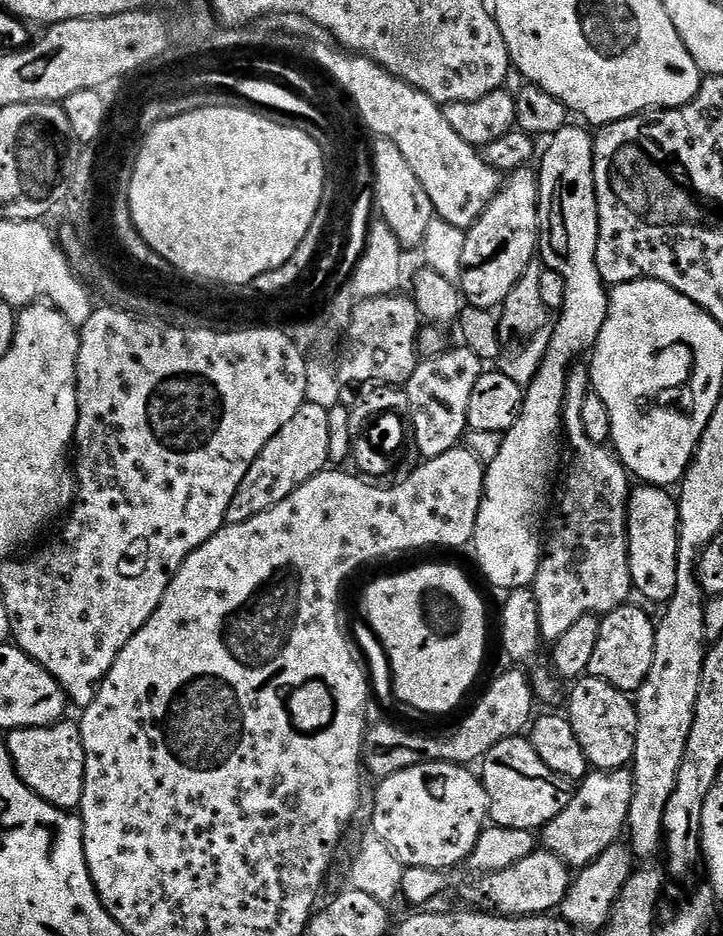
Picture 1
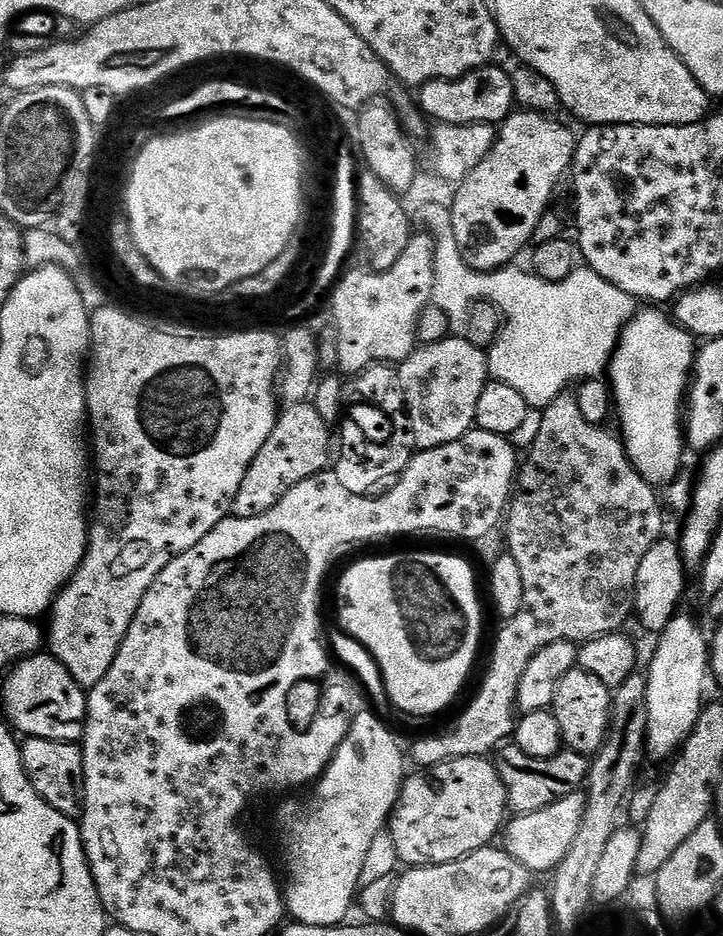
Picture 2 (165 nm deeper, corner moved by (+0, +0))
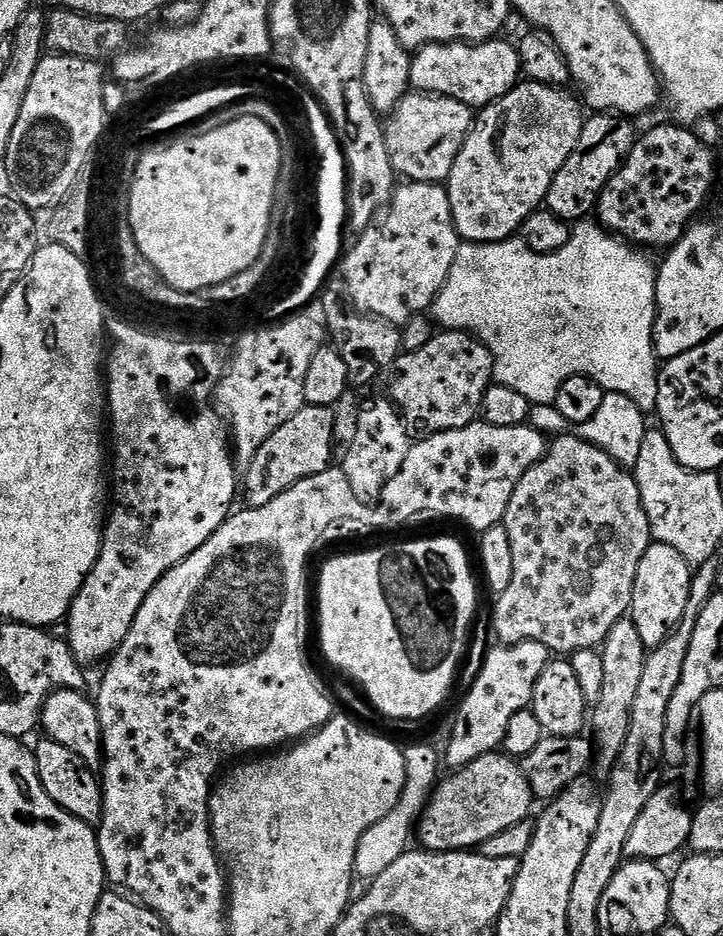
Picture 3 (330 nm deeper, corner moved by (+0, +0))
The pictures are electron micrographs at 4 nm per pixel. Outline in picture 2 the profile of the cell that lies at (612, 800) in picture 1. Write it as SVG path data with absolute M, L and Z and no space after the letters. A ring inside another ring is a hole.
M579 791L574 794L566 794L566 798L542 810L513 815L502 832L504 851L509 852L519 864L526 866L529 873L555 873L556 867L566 858L570 846L574 843L574 838L578 835L578 828L582 826L582 816L587 805L587 795Z

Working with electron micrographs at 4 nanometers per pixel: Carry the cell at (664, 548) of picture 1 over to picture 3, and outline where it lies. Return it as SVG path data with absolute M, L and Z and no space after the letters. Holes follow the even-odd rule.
M653 542L646 554L642 554L642 562L638 562L638 574L634 578L630 619L634 626L638 626L638 635L649 650L657 648L679 626L690 598L693 575L693 565L673 546Z

